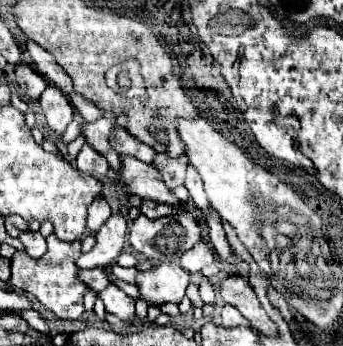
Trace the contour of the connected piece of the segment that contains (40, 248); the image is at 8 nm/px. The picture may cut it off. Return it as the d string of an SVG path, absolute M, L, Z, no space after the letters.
M28 231L28 233L20 233L18 237L24 245L24 251L34 257L34 259L40 259L44 253L46 253L46 239L40 235L40 233L34 233L34 231Z

